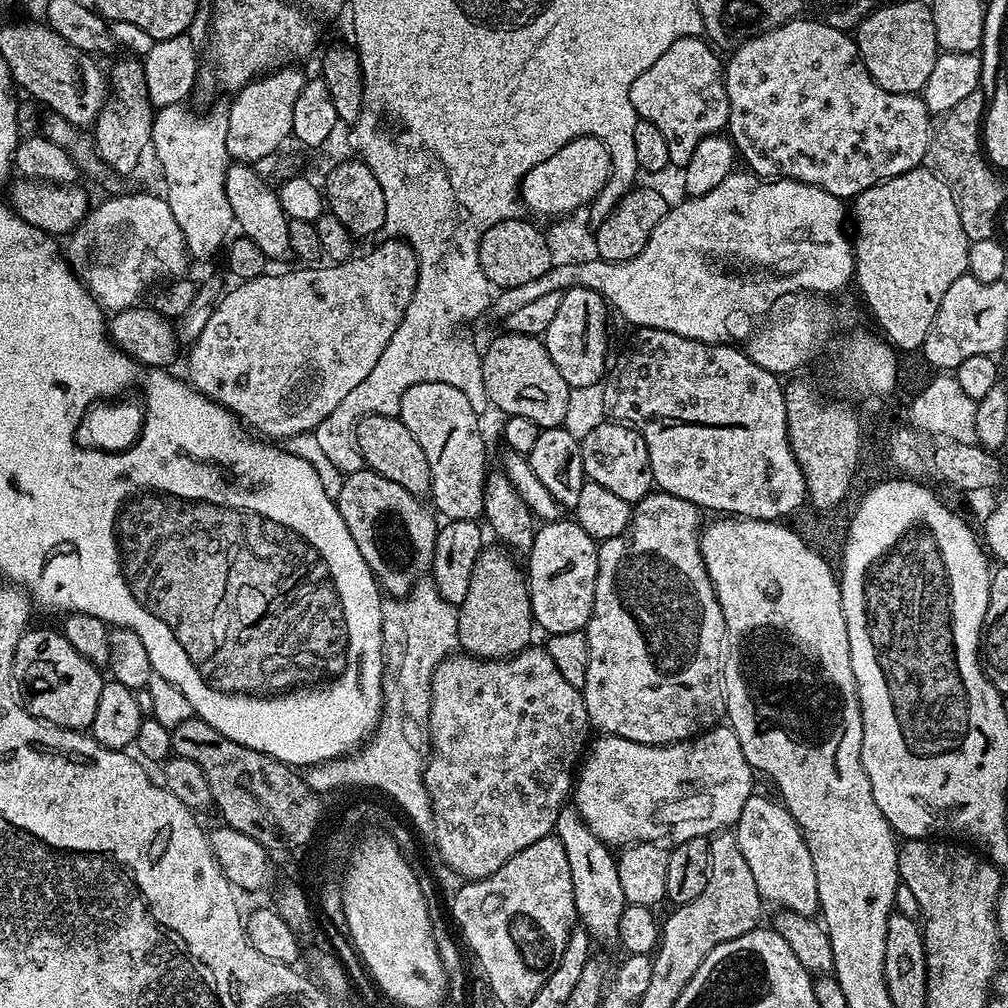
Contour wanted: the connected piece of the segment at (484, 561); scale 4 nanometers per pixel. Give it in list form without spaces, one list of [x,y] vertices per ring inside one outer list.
[[[503,546],[485,547],[478,562],[474,566],[474,575],[470,578],[470,590],[466,590],[466,598],[458,605],[458,638],[460,648],[467,655],[479,656],[482,660],[503,660],[529,647],[533,643],[532,603],[528,593],[528,577],[525,569],[516,565],[517,557]]]

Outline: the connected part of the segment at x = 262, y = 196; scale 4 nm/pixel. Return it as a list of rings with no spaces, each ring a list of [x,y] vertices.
[[[239,162],[229,163],[226,170],[225,190],[233,210],[235,227],[240,228],[239,231],[246,238],[250,238],[250,242],[257,244],[258,250],[266,254],[269,262],[289,259],[292,256],[292,247],[290,246],[288,216],[282,210],[282,202],[277,189],[267,188],[263,178],[256,171],[253,165]]]

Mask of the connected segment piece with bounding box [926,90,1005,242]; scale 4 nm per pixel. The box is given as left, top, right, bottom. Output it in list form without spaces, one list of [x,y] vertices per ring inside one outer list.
[[[978,90],[962,98],[958,106],[939,113],[932,125],[926,157],[928,171],[943,178],[946,186],[950,186],[958,206],[958,216],[962,218],[962,228],[966,230],[966,238],[970,242],[993,239],[998,228],[998,217],[1005,207],[1004,184],[996,177],[997,169],[984,154],[982,125],[985,111],[986,97]]]

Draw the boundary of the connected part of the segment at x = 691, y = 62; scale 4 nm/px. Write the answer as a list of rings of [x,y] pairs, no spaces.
[[[687,36],[674,42],[674,46],[670,46],[650,70],[642,70],[630,86],[630,102],[637,117],[654,122],[654,126],[662,130],[662,138],[666,138],[666,147],[670,149],[672,166],[688,164],[702,138],[723,133],[728,127],[724,64],[715,54],[707,39]]]

